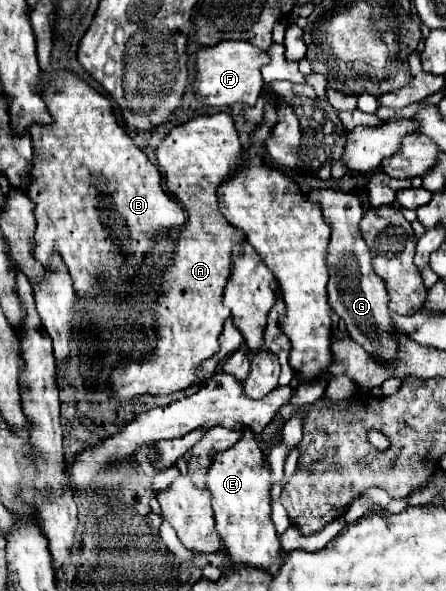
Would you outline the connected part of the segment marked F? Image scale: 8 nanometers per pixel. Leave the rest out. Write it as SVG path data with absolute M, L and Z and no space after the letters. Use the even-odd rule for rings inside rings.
M224 40L218 42L216 46L210 48L200 48L196 56L196 84L194 92L196 96L206 104L214 106L220 110L226 110L234 104L246 104L254 106L256 98L262 92L264 80L260 76L260 68L270 62L270 56L256 48L250 42L234 42L234 40Z

